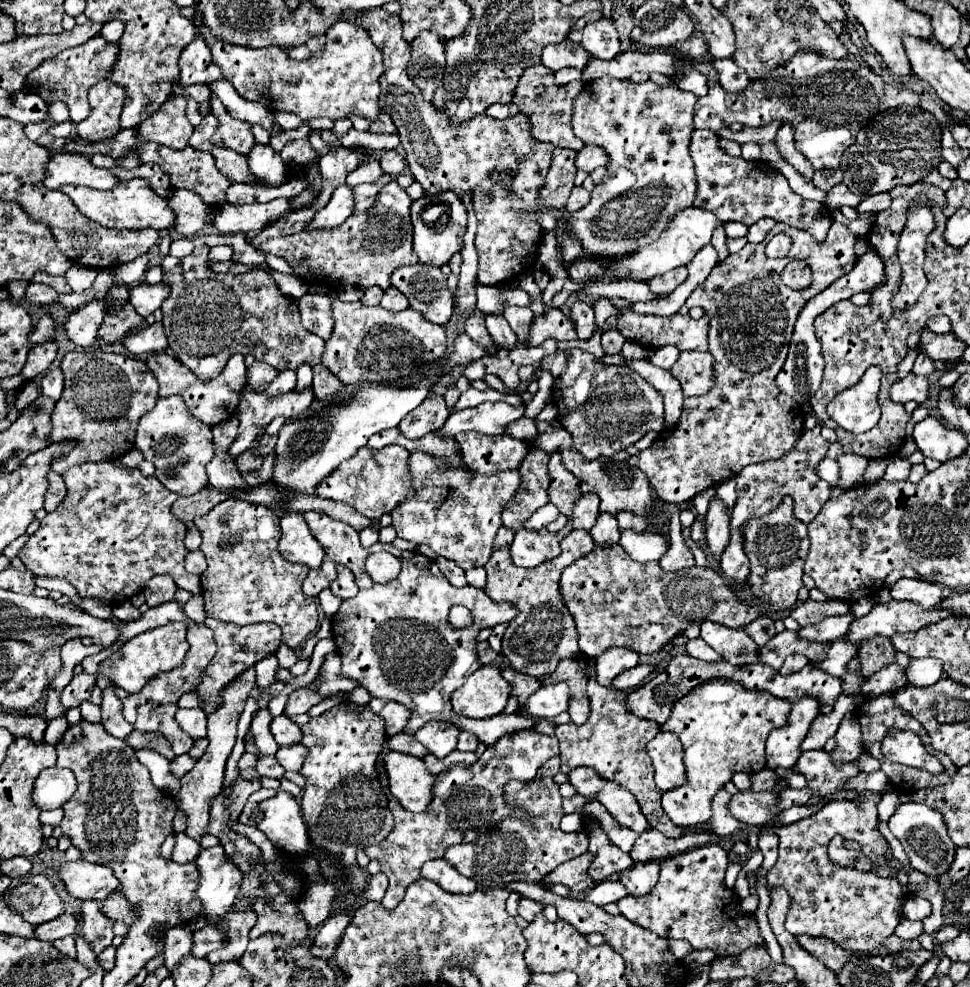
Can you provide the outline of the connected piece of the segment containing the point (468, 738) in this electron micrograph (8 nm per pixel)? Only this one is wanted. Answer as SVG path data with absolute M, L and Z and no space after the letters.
M461 731L459 743L457 743L457 749L459 751L477 751L477 745L479 745L479 741L475 741L475 735L473 733Z

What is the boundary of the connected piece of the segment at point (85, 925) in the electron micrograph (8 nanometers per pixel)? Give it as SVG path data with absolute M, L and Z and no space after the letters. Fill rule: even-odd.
M83 901L81 905L81 931L83 937L93 945L95 953L99 955L105 947L113 941L113 921L107 921L103 913L99 913L101 901Z

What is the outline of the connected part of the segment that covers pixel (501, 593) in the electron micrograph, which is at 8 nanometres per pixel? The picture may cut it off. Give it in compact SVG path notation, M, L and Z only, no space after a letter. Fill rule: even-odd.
M501 527L495 537L493 555L489 563L485 565L485 571L487 571L485 593L491 599L507 601L517 609L515 619L509 621L509 627L503 635L501 655L509 659L515 671L521 671L531 677L541 677L541 675L551 673L551 669L555 669L555 665L563 657L575 657L575 653L579 653L575 621L563 603L563 595L559 591L559 577L565 567L569 567L573 561L593 551L595 541L589 531L573 529L561 541L561 555L555 561L547 561L535 569L523 569L523 567L513 565L511 555L509 555L513 535L515 535L513 529Z

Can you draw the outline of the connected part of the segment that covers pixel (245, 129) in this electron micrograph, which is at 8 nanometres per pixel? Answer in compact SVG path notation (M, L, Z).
M211 95L211 105L213 105L213 115L219 121L219 127L215 131L215 135L211 137L211 143L217 147L227 147L233 149L241 155L249 155L251 147L255 145L255 137L251 131L251 125L245 121L237 121L233 119L227 109L223 107L223 103Z

